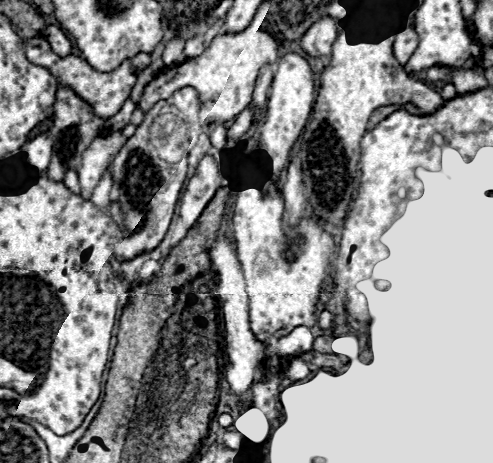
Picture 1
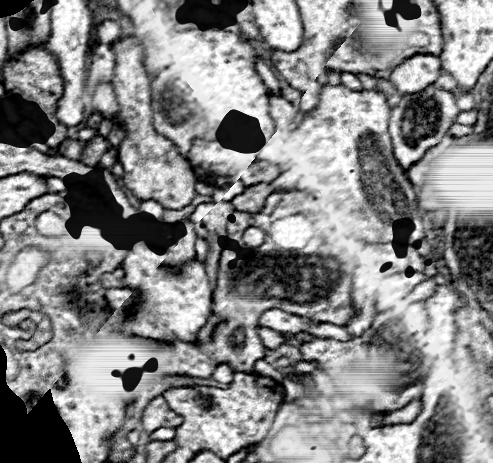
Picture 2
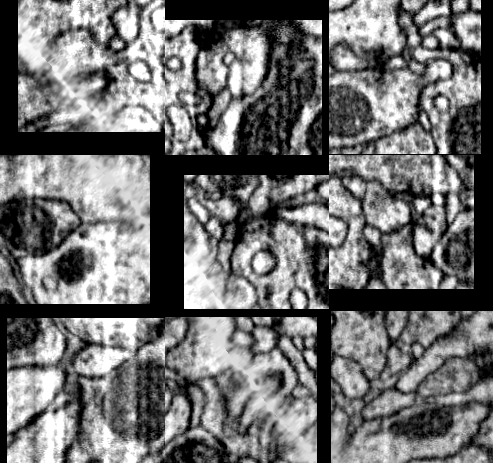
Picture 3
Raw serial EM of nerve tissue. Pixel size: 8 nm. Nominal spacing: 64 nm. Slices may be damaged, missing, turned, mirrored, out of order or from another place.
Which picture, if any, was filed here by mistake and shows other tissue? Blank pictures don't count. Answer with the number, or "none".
1

